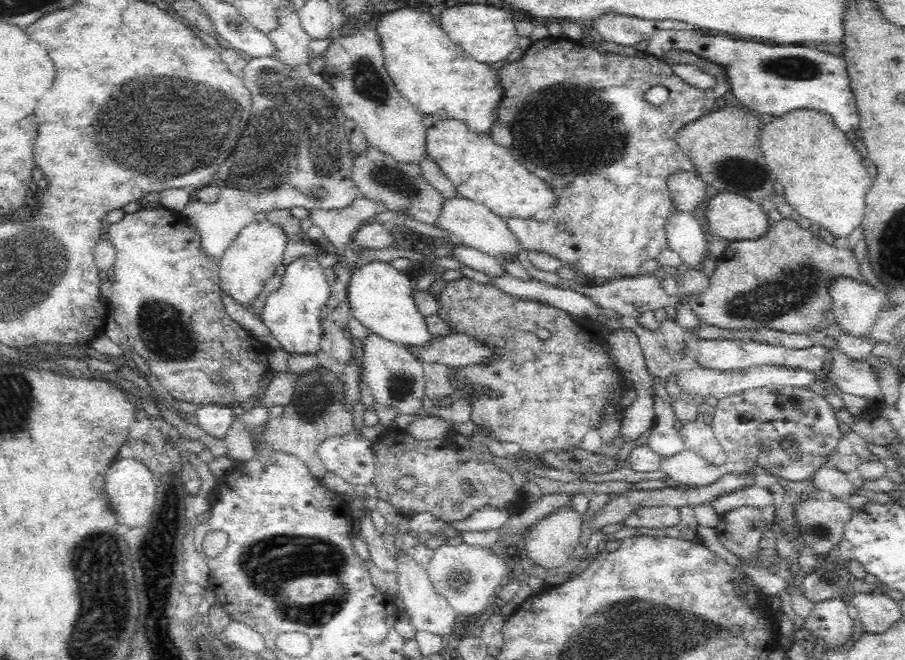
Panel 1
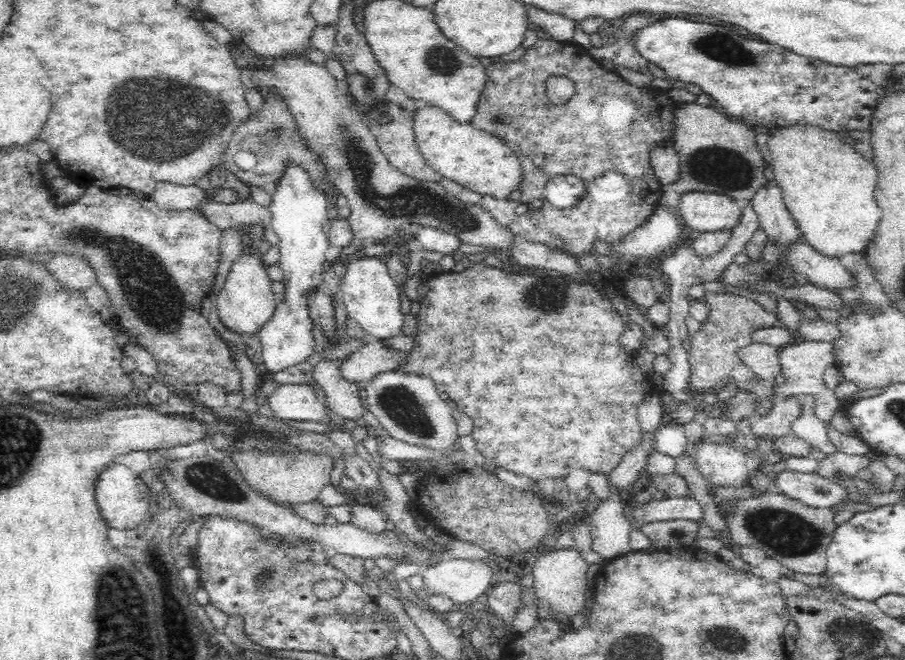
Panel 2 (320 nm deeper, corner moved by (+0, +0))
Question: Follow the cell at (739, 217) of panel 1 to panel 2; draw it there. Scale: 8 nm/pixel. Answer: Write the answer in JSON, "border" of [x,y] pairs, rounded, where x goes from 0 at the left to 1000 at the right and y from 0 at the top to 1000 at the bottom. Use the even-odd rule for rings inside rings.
{"border":[[[760,289],[754,294],[749,329],[762,353],[804,353],[820,335],[821,318],[804,294]]]}

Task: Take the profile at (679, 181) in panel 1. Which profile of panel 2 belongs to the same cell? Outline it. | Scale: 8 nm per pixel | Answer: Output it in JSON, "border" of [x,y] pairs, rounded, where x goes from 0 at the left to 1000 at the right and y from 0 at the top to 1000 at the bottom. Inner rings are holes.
{"border":[[[740,214],[725,218],[725,224],[720,224],[718,252],[727,276],[733,280],[740,282],[751,270],[751,238]]]}

